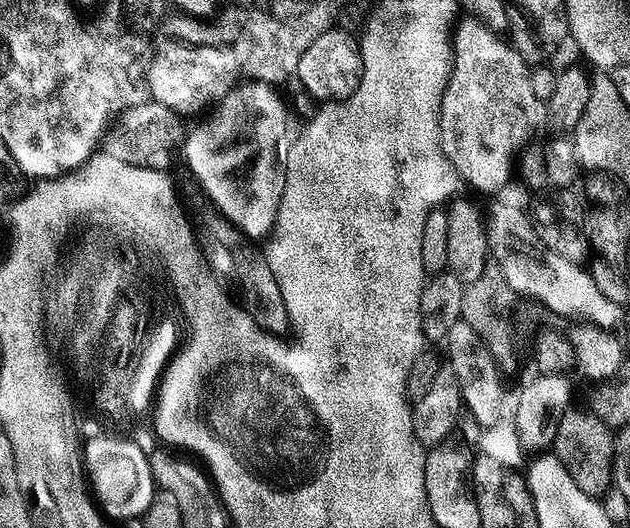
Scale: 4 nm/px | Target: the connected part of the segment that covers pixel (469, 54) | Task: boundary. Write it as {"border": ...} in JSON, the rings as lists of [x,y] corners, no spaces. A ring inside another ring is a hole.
{"border":[[[466,18],[460,24],[452,32],[450,80],[442,96],[442,150],[461,179],[463,176],[472,187],[482,192],[494,192],[509,182],[510,167],[515,167],[516,157],[535,139],[534,127],[538,124],[540,101],[533,94],[526,60],[515,50],[513,43],[506,41],[505,44],[495,29],[486,27],[480,20]]]}

